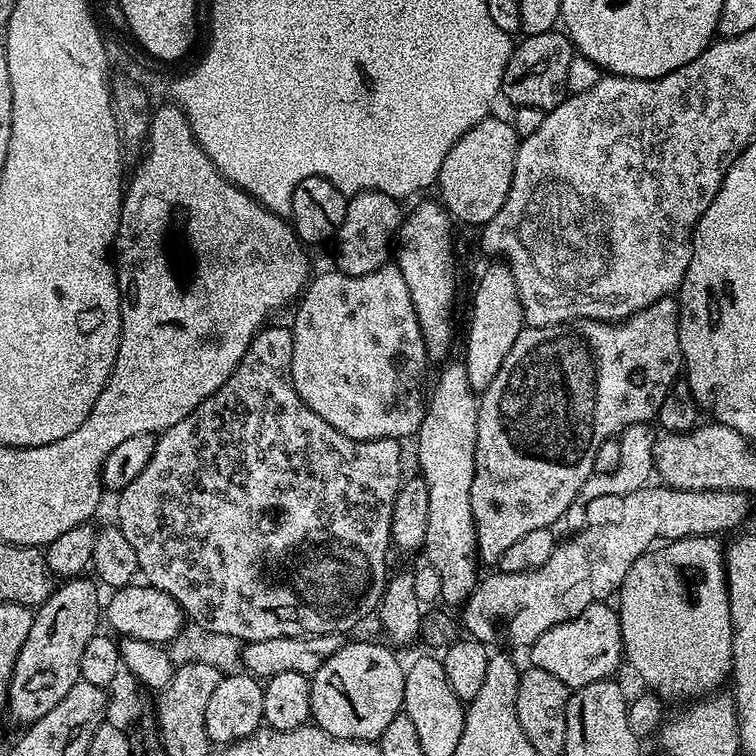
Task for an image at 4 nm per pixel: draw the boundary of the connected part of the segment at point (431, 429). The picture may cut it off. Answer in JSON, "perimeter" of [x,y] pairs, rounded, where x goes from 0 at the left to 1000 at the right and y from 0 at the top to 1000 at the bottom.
{"perimeter":[[[593,479],[586,483],[582,499],[577,503],[577,515],[570,515],[563,529],[561,552],[556,560],[556,570],[548,578],[550,603],[556,607],[554,623],[558,626],[567,648],[567,684],[563,694],[563,709],[558,724],[560,733],[566,734],[577,762],[582,766],[582,788],[593,799],[612,800],[632,771],[630,746],[632,747],[632,726],[630,722],[630,692],[622,669],[622,643],[627,643],[630,626],[630,565],[632,563],[631,515],[622,511],[622,500],[616,500],[616,484],[611,479]]]}

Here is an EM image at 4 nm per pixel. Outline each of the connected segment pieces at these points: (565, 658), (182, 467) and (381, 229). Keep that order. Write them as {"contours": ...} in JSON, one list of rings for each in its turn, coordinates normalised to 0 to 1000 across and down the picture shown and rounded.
{"contours":[[[[804,796],[786,798],[770,807],[770,812],[722,833],[722,839],[704,852],[702,877],[733,892],[733,897],[741,897],[754,913],[806,898],[825,868],[820,817],[816,806],[807,800]]],[[[351,431],[340,439],[328,466],[310,495],[272,532],[263,534],[241,558],[210,573],[206,594],[193,611],[193,622],[156,653],[152,692],[167,706],[167,717],[183,733],[185,762],[197,774],[217,782],[235,799],[255,827],[284,839],[308,840],[319,849],[373,844],[374,841],[419,841],[433,836],[460,839],[480,815],[499,808],[516,761],[513,725],[516,726],[517,683],[524,651],[532,639],[529,630],[529,591],[526,582],[464,582],[437,558],[421,553],[405,532],[392,520],[386,508],[386,470],[389,452],[385,433]]],[[[472,254],[458,272],[458,288],[443,310],[443,358],[464,365],[489,362],[515,348],[516,329],[532,295],[530,266],[509,254]]]]}

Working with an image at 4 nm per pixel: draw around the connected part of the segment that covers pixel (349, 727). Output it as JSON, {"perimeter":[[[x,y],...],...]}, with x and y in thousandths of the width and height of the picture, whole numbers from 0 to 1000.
{"perimeter":[[[481,847],[472,852],[456,849],[410,896],[411,951],[418,962],[431,966],[431,971],[442,971],[442,976],[497,981],[505,966],[511,966],[511,960],[516,960],[516,955],[530,946],[537,884],[533,877],[529,880],[517,856],[504,852],[485,852]]]}

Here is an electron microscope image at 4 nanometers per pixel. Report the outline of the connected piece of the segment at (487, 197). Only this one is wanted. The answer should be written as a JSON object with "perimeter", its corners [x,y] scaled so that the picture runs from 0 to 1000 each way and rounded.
{"perimeter":[[[647,151],[635,159],[590,204],[585,213],[585,225],[579,239],[582,249],[581,269],[593,278],[599,292],[639,299],[659,283],[669,257],[675,254],[675,241],[680,228],[683,196],[689,181],[684,180],[681,167],[671,157],[660,159],[655,151]]]}

